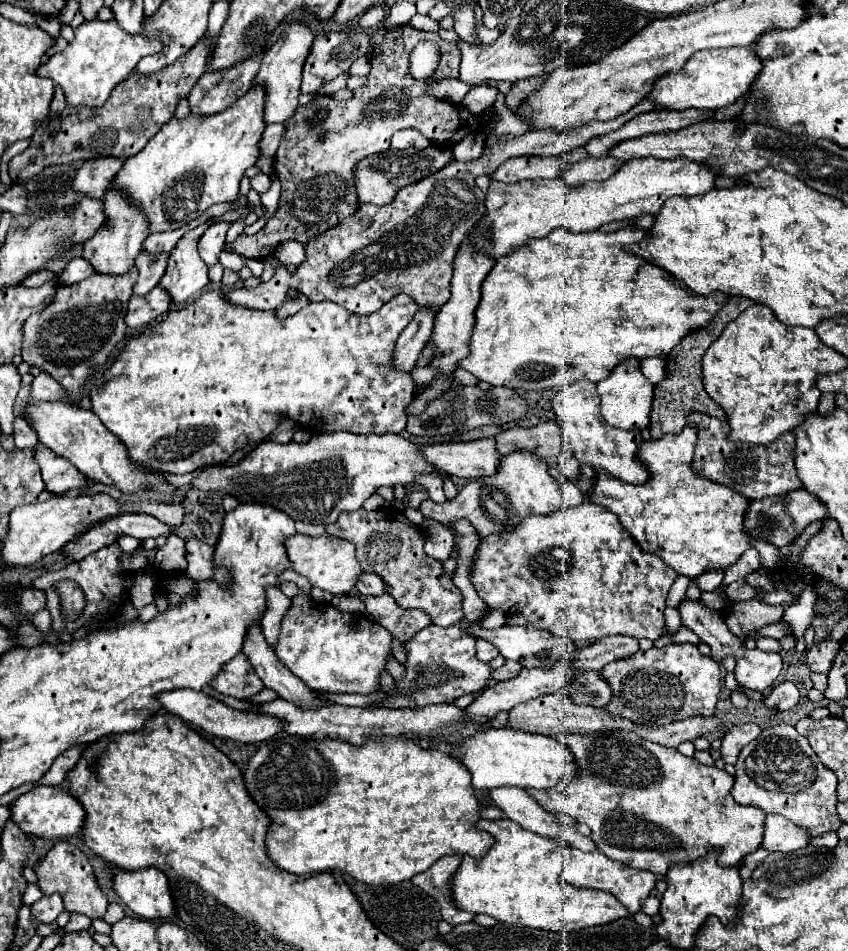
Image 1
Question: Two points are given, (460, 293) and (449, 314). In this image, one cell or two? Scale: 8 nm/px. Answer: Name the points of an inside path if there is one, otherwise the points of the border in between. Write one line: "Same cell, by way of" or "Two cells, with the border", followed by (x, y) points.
Same cell, by way of (456, 304)

